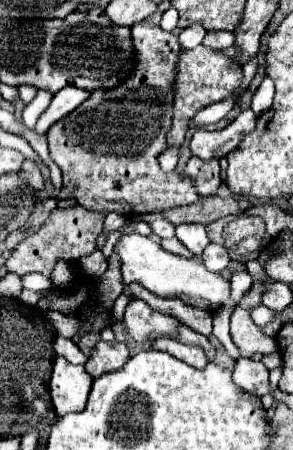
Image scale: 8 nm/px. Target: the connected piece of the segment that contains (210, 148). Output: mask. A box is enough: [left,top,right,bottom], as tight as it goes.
[191,110,257,160]

